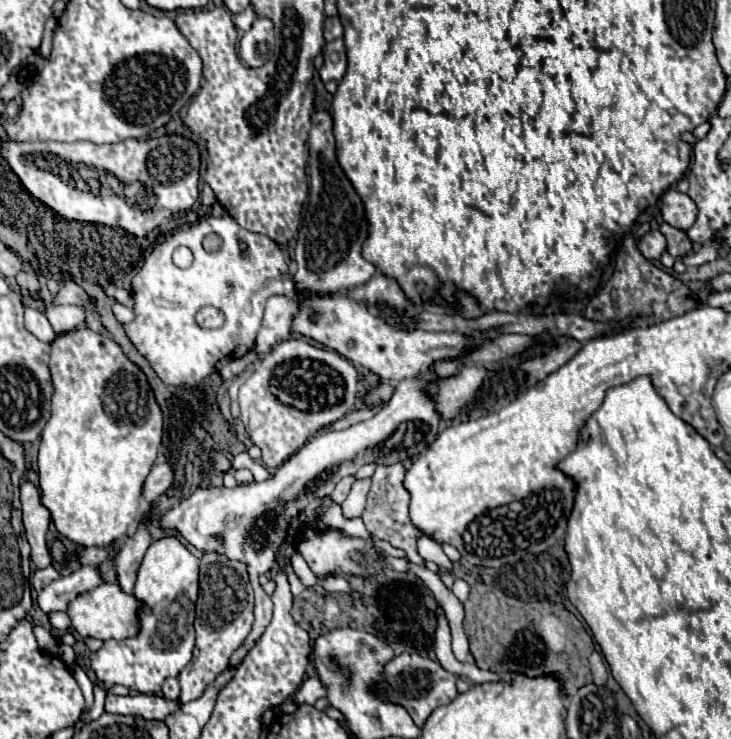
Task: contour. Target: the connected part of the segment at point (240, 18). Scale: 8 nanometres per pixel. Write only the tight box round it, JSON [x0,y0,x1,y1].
[234,8,254,32]

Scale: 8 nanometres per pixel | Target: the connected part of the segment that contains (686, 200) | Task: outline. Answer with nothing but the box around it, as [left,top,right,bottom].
[662,188,698,230]

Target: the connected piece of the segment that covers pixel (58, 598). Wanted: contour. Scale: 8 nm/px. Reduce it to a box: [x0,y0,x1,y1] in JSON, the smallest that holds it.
[38,566,102,614]

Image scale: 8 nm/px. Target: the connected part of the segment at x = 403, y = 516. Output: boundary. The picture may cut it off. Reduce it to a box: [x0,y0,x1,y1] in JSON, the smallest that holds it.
[362,464,422,564]

